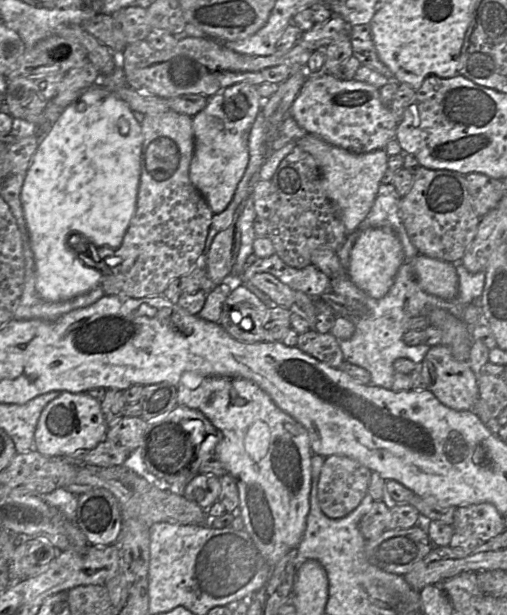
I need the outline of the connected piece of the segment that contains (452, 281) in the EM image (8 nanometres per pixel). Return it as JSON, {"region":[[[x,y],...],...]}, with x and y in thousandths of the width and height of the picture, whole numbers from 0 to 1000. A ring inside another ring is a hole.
{"region":[[[824,413],[815,423],[815,442],[828,468],[878,488],[903,480],[905,452],[893,428]]]}

